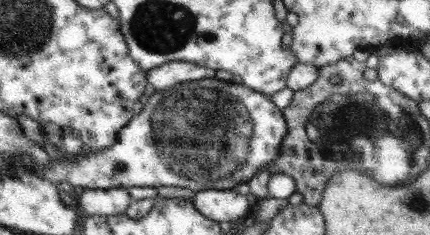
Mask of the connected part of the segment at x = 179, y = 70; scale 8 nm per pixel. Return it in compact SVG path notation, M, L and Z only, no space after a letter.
M172 61L149 70L147 83L152 84L156 90L162 90L182 82L197 81L214 76L215 70L212 68L198 66L194 62Z

